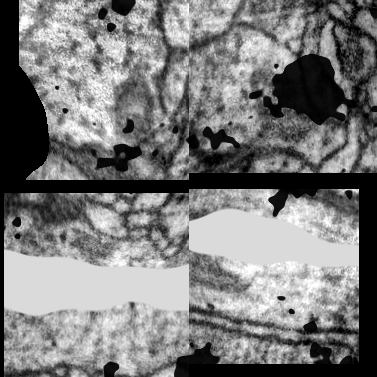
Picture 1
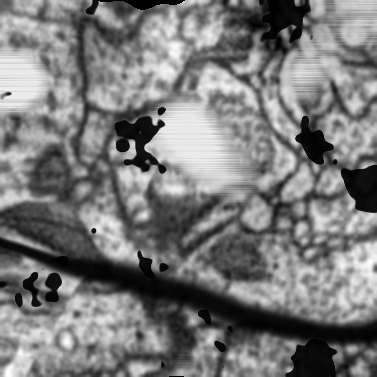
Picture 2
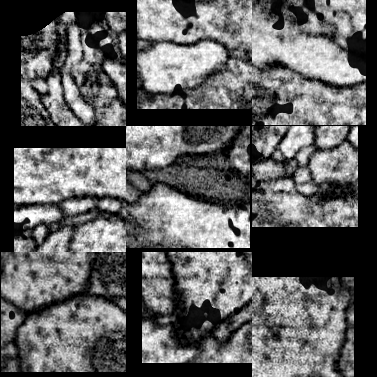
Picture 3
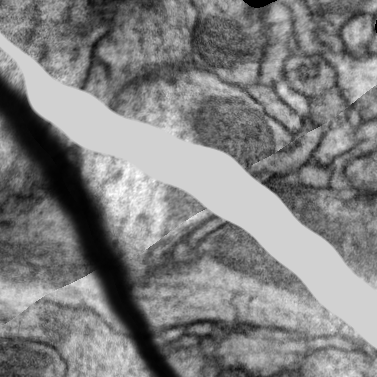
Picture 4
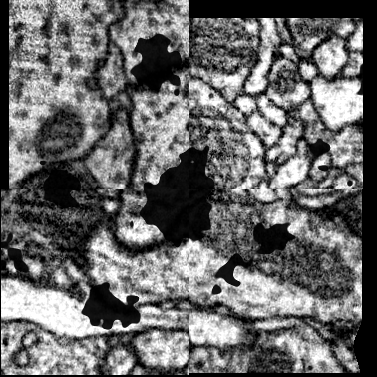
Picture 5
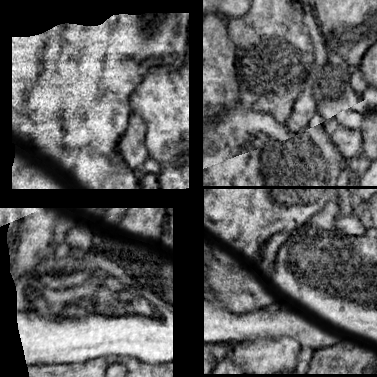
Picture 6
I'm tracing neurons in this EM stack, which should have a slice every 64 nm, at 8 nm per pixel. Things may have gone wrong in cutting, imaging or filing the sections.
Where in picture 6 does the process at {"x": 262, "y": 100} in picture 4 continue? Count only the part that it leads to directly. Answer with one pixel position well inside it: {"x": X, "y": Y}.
{"x": 350, "y": 144}

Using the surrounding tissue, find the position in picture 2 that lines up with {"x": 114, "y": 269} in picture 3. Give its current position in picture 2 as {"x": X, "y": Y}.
{"x": 227, "y": 35}

